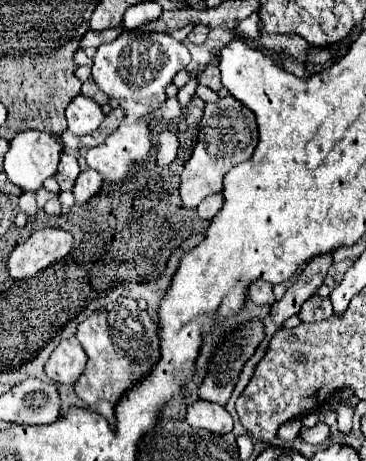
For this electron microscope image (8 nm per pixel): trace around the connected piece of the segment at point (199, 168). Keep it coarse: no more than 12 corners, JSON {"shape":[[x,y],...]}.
{"shape":[[232,95],[206,103],[184,167],[190,209],[258,145],[254,113]]}

